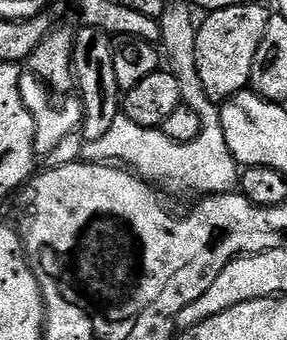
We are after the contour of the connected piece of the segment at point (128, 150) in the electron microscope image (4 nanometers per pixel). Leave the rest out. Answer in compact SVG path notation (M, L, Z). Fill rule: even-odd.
M191 73L189 77L190 86L188 82L184 94L191 103L196 104L203 129L196 136L196 140L177 142L169 138L160 128L145 130L140 124L132 124L132 120L119 116L112 124L112 128L108 128L108 132L100 136L100 140L86 142L83 145L81 161L121 164L137 174L139 178L161 188L167 195L168 193L205 195L208 190L206 181L210 178L210 166L214 170L220 169L222 154L224 158L224 143L219 133L222 128L222 111L219 103L212 101L202 91L200 76Z

